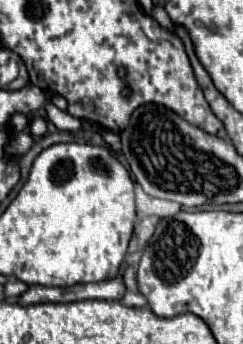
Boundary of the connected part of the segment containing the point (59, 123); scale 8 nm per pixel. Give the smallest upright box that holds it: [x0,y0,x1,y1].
[44,102,80,132]

